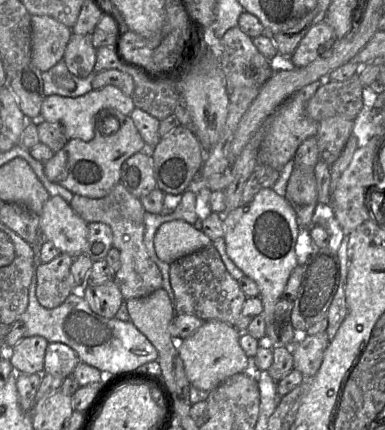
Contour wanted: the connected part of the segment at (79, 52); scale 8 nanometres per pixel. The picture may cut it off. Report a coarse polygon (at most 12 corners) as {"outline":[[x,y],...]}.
{"outline":[[72,34],[63,60],[70,73],[86,78],[97,49],[91,34]]}

